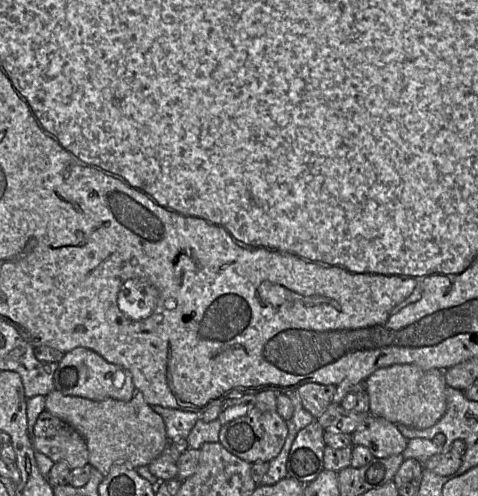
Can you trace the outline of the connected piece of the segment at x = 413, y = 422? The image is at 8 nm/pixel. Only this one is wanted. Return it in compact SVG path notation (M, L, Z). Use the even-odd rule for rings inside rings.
M395 364L374 371L366 379L369 396L369 414L384 418L394 424L415 429L433 426L446 412L446 387L444 371L424 370L413 364Z

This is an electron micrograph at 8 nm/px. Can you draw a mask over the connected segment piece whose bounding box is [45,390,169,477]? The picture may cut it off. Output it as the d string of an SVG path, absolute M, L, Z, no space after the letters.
M53 390L45 397L45 409L75 429L86 441L89 464L107 477L115 466L134 469L148 466L169 443L162 417L154 412L141 392L128 401L94 401Z

